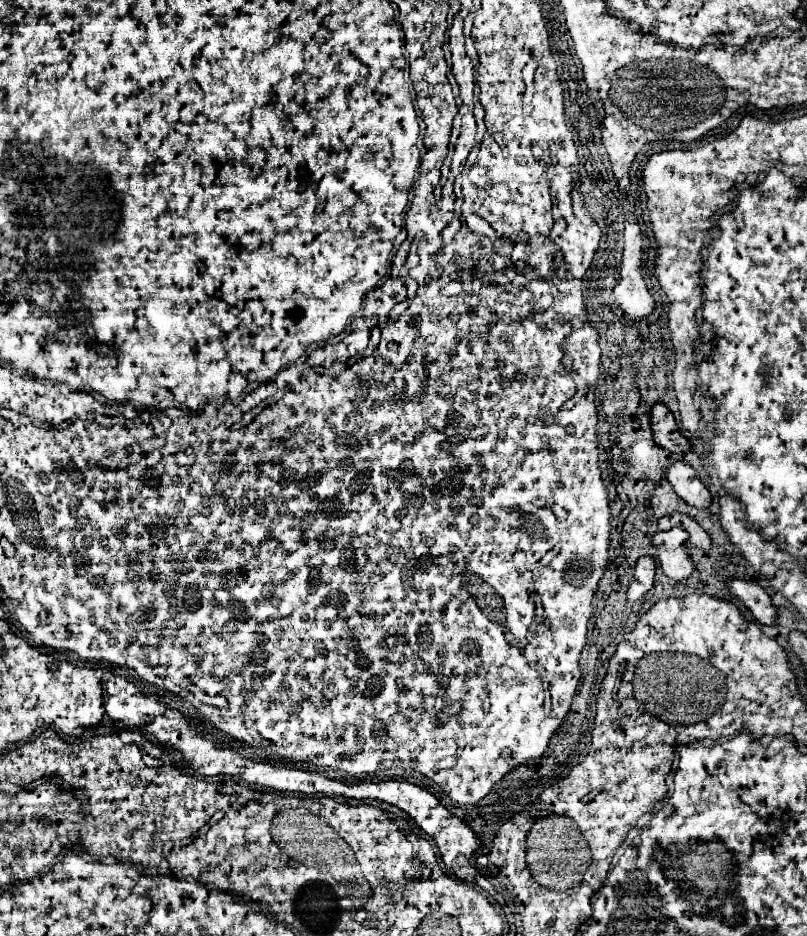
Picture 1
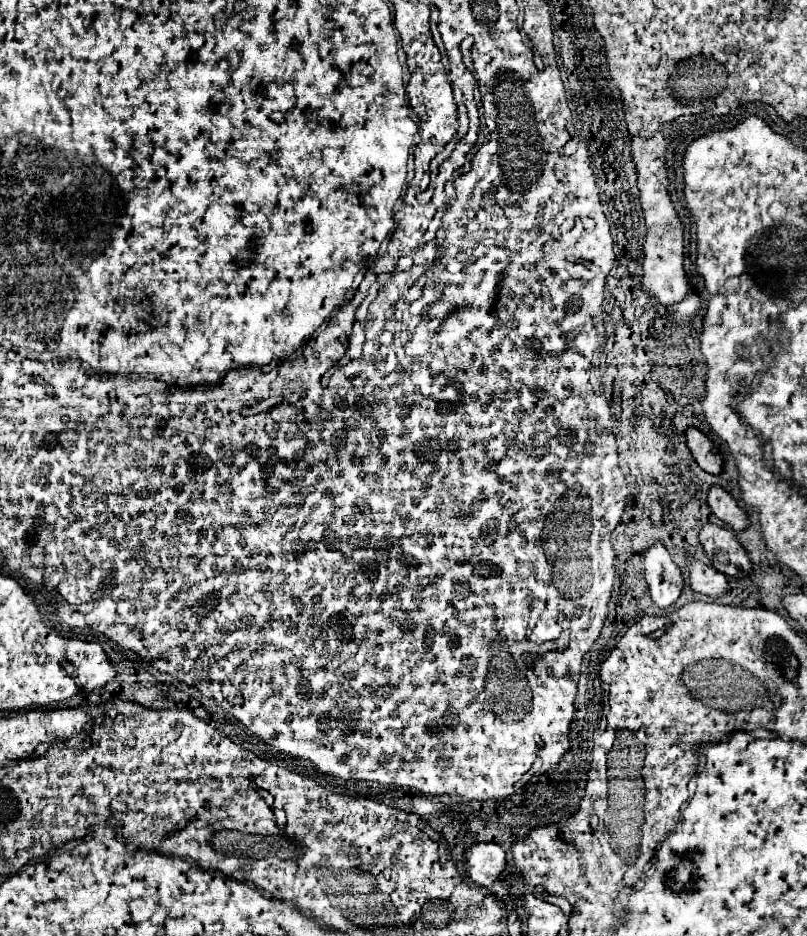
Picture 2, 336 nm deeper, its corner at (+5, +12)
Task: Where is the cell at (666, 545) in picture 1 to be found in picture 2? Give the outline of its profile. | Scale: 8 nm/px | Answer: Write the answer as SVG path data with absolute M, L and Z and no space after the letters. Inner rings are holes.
M688 558L688 572L690 572L690 588L708 596L720 596L728 590L728 578L726 574L718 572L716 568L696 560Z

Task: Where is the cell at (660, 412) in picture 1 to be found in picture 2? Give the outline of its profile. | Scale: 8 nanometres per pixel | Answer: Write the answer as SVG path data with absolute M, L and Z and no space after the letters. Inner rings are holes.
M688 428L686 430L686 446L690 448L694 460L698 466L710 474L720 474L724 456L718 452L718 448L712 444L708 436L704 436L698 428Z

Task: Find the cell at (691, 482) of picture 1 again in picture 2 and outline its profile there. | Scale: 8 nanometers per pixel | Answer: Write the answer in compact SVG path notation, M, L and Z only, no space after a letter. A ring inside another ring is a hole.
M714 484L708 492L708 506L712 514L716 514L720 520L730 524L732 530L740 532L748 526L748 516L746 512L736 504L736 500L718 484Z

